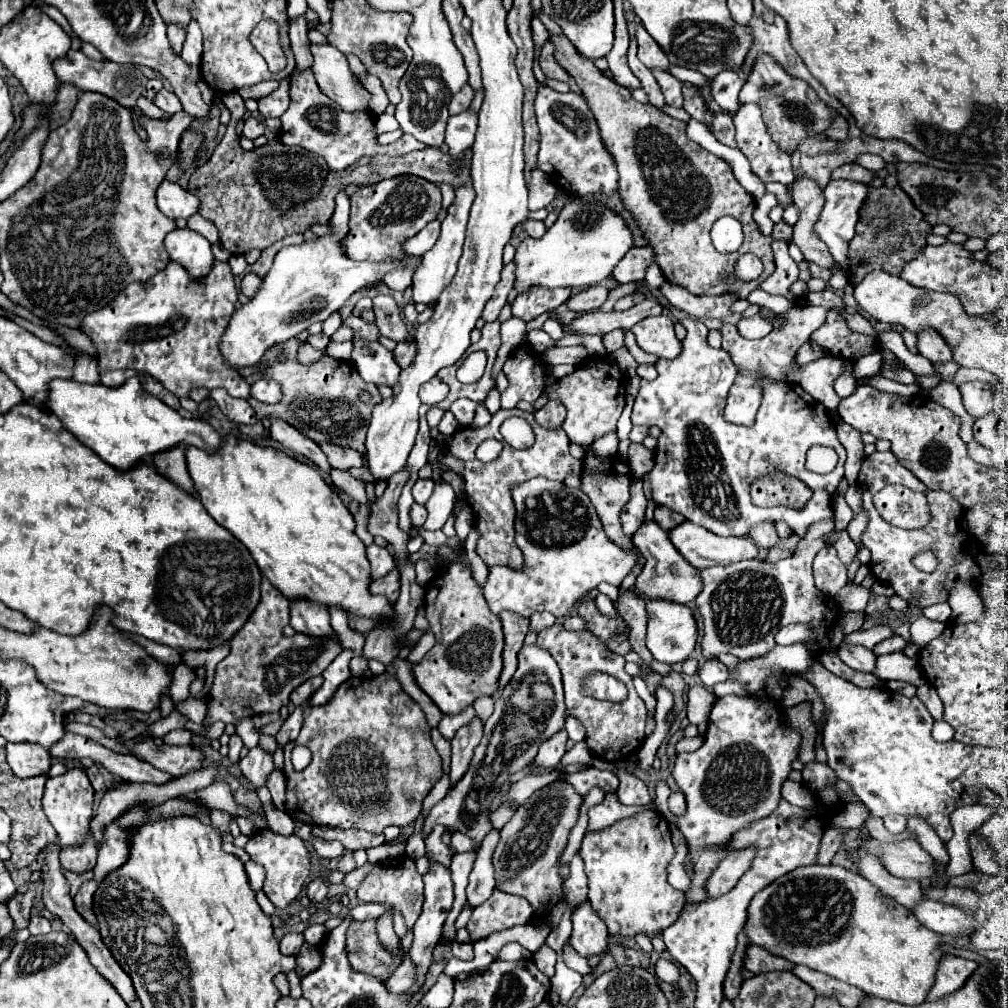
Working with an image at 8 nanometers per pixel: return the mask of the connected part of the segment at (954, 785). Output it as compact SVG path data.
M804 641L804 645L816 661L810 665L810 671L794 675L806 679L824 703L828 717L822 735L828 765L840 779L852 785L854 793L866 803L874 817L890 813L920 815L934 827L944 843L950 841L954 835L950 813L962 805L978 801L980 783L976 781L976 773L982 767L990 767L1002 749L976 747L958 741L934 741L934 719L918 697L904 697L886 687L856 687L822 665L822 645L818 641Z

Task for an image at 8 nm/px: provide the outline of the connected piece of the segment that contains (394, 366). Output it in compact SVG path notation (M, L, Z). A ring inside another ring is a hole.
M354 341L354 351L350 361L358 369L358 373L364 375L366 383L374 385L388 385L394 387L400 375L400 367L392 357L392 351L382 347L380 343L368 343L368 341Z

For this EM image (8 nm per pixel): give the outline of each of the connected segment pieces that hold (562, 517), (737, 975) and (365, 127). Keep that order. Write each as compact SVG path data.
M534 477L512 487L512 499L518 511L516 545L524 553L524 569L490 569L484 597L494 615L500 615L500 611L514 611L522 617L530 617L536 611L548 611L556 619L562 619L602 581L620 587L634 571L638 551L634 547L622 549L606 537L594 505L580 489Z
M740 933L738 935L738 947L736 947L734 957L732 957L732 965L728 969L726 983L724 983L724 997L728 1001L734 1001L734 997L740 991L740 985L742 985L742 973L740 973L740 969L742 969L742 955L744 955L744 949L746 949L748 943L750 943L748 937L744 933Z
M304 71L300 75L292 75L290 83L290 107L280 117L282 119L282 133L280 141L284 145L298 145L312 153L318 153L326 159L328 167L334 171L342 171L356 163L360 157L376 157L376 155L390 155L390 157L402 157L410 151L424 149L424 143L418 143L412 135L402 135L398 141L390 145L378 145L374 129L374 119L370 119L366 113L346 113L328 99L316 85L312 71Z

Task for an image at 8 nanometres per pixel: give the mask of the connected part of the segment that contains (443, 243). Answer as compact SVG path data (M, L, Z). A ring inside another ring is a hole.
M470 183L462 185L462 187L456 187L456 201L450 205L448 215L442 221L442 231L440 231L438 243L424 255L424 261L422 261L420 269L414 273L414 279L412 279L412 285L410 285L414 303L430 305L432 301L436 301L440 291L444 291L446 283L450 283L450 279L454 277L454 271L458 271L458 259L462 255L466 223L468 223L468 213L470 213L472 201L474 201L474 189L472 189Z

